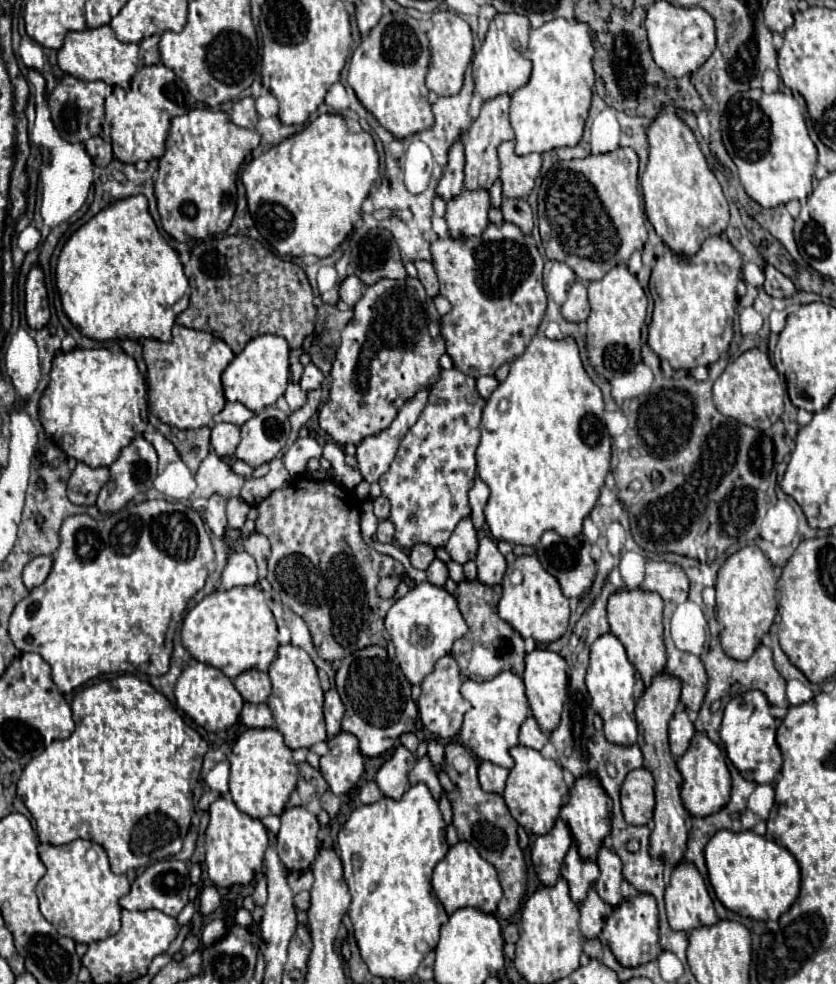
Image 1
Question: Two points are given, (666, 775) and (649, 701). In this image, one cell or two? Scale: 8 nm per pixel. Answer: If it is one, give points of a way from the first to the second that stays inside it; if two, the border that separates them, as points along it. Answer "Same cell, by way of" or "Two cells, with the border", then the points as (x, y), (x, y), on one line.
Same cell, by way of (657, 738)

